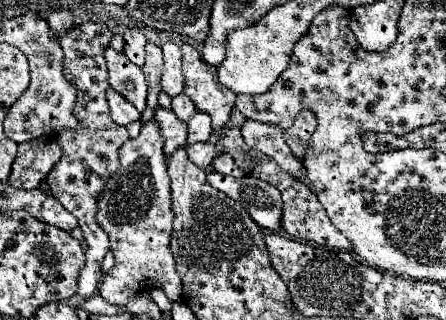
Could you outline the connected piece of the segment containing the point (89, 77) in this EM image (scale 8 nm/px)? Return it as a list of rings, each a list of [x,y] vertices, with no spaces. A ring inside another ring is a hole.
[[[88,22],[88,24],[76,26],[74,32],[68,32],[60,40],[60,46],[66,56],[66,72],[70,72],[70,80],[74,80],[78,88],[76,108],[78,108],[78,118],[82,118],[82,124],[78,126],[78,132],[58,132],[56,140],[58,144],[62,144],[64,154],[60,162],[50,170],[50,176],[46,176],[46,182],[50,184],[54,198],[78,218],[78,226],[82,228],[82,234],[88,246],[86,268],[78,276],[78,292],[76,292],[84,300],[96,294],[104,276],[100,264],[106,252],[110,250],[110,238],[96,220],[98,198],[106,190],[106,182],[120,168],[118,150],[130,138],[128,130],[124,126],[114,124],[108,112],[108,102],[106,102],[108,68],[104,60],[104,52],[110,46],[110,38],[112,38],[112,32],[106,26]]]

